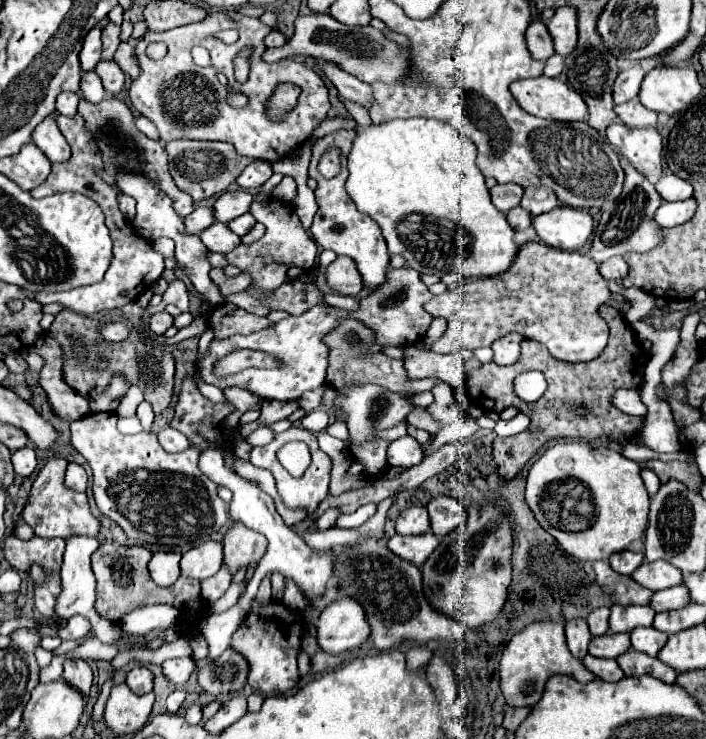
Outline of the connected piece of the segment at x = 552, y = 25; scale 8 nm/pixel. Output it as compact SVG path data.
M562 6L556 10L552 20L548 22L548 32L554 38L554 50L556 54L568 56L578 40L578 28L576 28L576 10L570 6Z

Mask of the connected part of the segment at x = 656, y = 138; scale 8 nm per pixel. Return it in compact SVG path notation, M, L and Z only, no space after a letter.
M618 118L606 130L608 142L650 180L662 174L662 136L656 128L630 128Z

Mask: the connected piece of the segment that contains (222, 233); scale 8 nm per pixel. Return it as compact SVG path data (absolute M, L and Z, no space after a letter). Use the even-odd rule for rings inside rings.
M214 222L210 228L200 232L200 240L210 252L222 252L222 254L228 254L230 250L240 246L240 236L232 234L232 230L220 222Z

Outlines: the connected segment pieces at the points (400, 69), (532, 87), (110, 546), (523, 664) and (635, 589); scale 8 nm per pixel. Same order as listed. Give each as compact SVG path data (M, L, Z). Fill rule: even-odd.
M308 14L308 16L300 16L298 22L294 22L294 26L298 26L296 34L292 36L292 40L288 44L284 44L284 48L268 48L262 58L266 62L278 62L282 58L294 56L294 54L304 54L304 56L314 56L318 60L328 60L338 64L342 70L350 72L352 76L356 76L362 82L386 82L386 84L396 84L404 78L404 72L408 70L408 52L400 52L398 46L390 40L386 40L386 36L378 30L372 30L370 26L342 26L340 22L336 22L330 14Z
M528 78L510 84L512 96L532 116L560 120L560 122L584 122L586 104L578 92L556 78Z
M104 540L92 556L92 570L96 576L96 612L106 620L122 620L128 612L156 602L178 604L184 612L200 608L200 580L180 576L180 584L160 588L148 574L150 550L144 546L120 546L118 542Z
M532 622L504 646L500 660L500 688L508 706L534 706L544 692L544 684L554 674L574 676L582 684L594 680L594 674L568 652L562 622Z
M594 562L592 566L596 572L598 586L612 598L614 604L622 604L622 606L630 606L630 604L646 606L648 604L652 590L640 586L630 576L616 574L608 562Z

